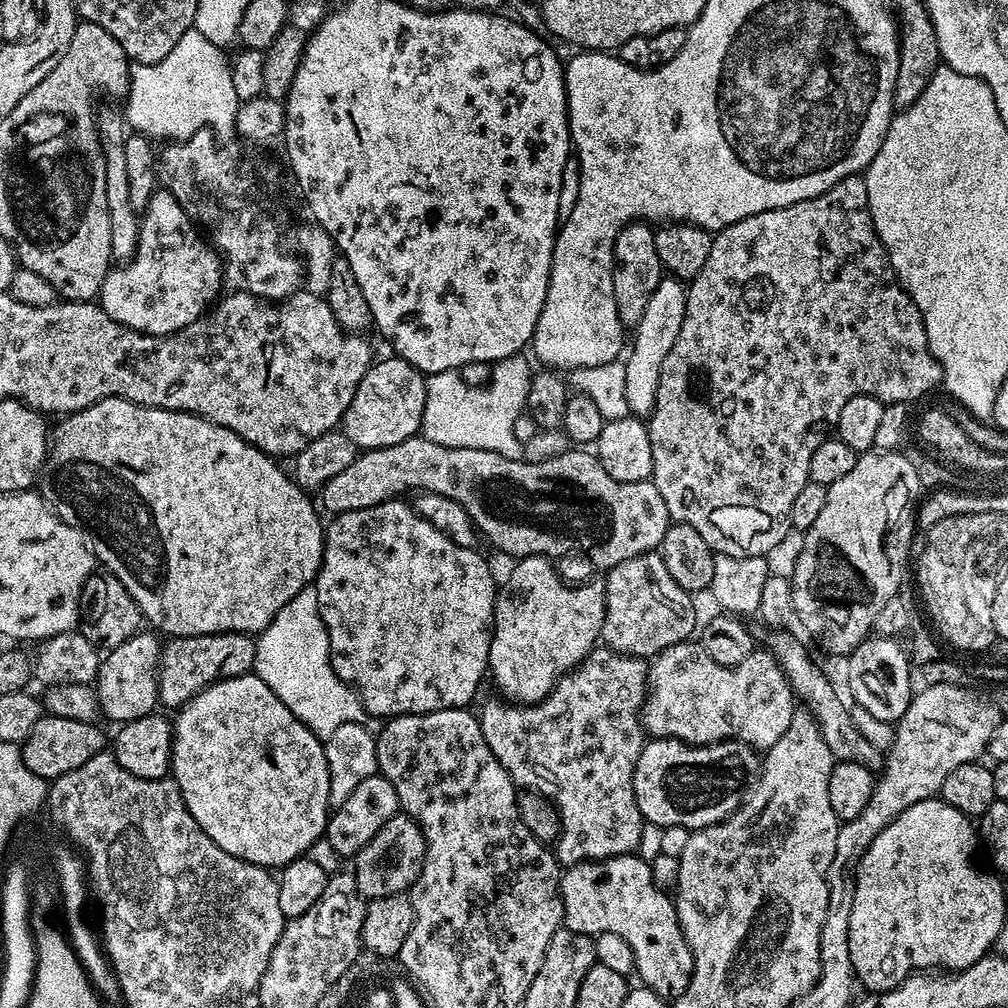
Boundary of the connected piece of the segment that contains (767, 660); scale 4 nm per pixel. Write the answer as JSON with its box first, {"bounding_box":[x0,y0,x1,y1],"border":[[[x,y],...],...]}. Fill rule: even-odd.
{"bounding_box":[642,642,794,750],"border":[[[685,642],[662,650],[651,661],[648,669],[648,690],[642,709],[642,723],[645,733],[652,738],[671,738],[695,745],[716,744],[719,740],[740,740],[742,743],[750,745],[751,748],[767,750],[774,746],[774,742],[778,742],[778,738],[782,738],[782,734],[786,734],[786,726],[790,726],[793,711],[794,697],[792,687],[782,670],[782,666],[777,662],[776,657],[772,655],[771,651],[764,650],[764,652],[760,652],[760,650],[753,650],[746,658],[742,658],[742,662],[738,662],[738,666],[727,668],[718,662],[714,662],[714,658],[710,658],[710,654],[706,654],[703,644],[699,642]]]}

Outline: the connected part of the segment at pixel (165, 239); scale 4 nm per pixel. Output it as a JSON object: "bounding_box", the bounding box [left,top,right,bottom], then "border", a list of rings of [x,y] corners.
{"bounding_box":[98,190,223,336],"border":[[[157,190],[143,213],[135,254],[131,260],[109,271],[100,288],[98,303],[104,313],[127,328],[148,335],[167,336],[199,320],[215,303],[223,286],[223,261],[219,253],[203,238],[177,199],[166,190]]]}

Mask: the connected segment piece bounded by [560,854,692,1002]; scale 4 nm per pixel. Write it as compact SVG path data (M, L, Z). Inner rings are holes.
M637 854L606 856L603 860L585 860L573 864L561 875L560 897L564 903L563 927L595 938L600 932L618 934L634 950L635 975L643 987L654 990L664 1000L677 1000L692 977L692 951L682 934L676 905L667 891L659 889L651 876L651 863Z

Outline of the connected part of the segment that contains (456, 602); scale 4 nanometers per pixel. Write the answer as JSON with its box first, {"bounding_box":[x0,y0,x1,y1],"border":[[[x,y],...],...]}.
{"bounding_box":[314,499,497,718],"border":[[[403,499],[388,500],[366,510],[350,510],[331,517],[332,525],[327,525],[324,533],[324,553],[320,563],[320,573],[316,575],[314,587],[318,594],[318,610],[326,626],[330,642],[330,662],[334,674],[347,684],[364,704],[371,716],[391,718],[393,716],[420,716],[424,712],[437,712],[443,708],[468,708],[480,688],[480,679],[485,679],[488,667],[488,651],[492,641],[492,629],[496,614],[497,581],[492,581],[488,564],[479,556],[479,551],[458,546],[448,537],[447,532],[438,530],[416,513],[411,503],[403,504]]]}

